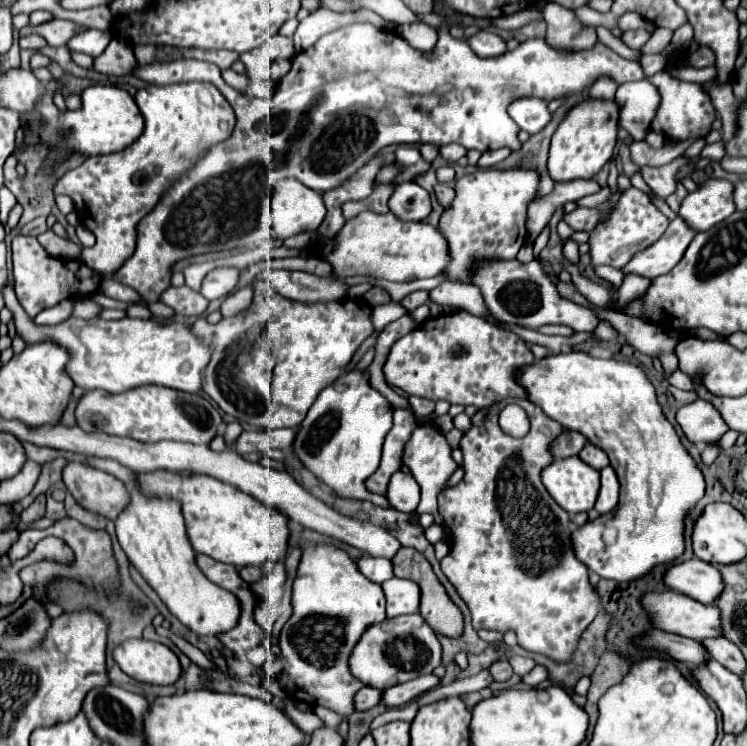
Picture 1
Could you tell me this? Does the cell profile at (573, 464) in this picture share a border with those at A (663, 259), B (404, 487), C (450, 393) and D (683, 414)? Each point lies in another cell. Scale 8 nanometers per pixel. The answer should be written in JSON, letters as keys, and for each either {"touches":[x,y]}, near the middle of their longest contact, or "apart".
{"A":"apart","B":"apart","C":"apart","D":"apart"}

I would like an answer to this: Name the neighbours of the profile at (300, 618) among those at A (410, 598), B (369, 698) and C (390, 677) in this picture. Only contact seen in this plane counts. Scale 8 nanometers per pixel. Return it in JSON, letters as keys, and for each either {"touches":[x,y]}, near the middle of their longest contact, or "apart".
{"A":{"touches":[385,599]},"B":{"touches":[354,695]},"C":{"touches":[352,650]}}

